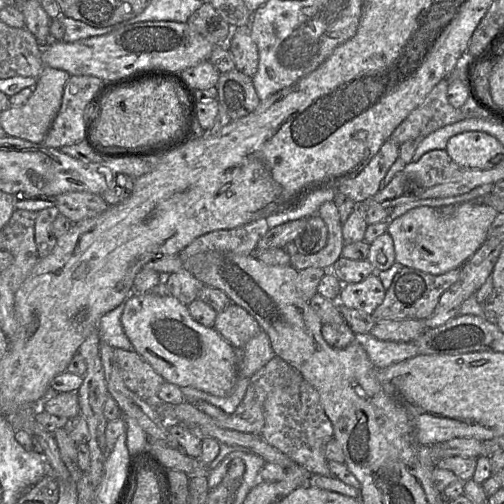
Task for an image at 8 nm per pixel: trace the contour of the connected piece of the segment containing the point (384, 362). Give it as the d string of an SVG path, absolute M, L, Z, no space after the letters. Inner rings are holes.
M370 333L357 337L360 337L360 342L363 348L365 349L369 359L377 369L388 367L392 364L415 357L417 355L426 355L418 353L418 348L416 347L414 342L394 342L379 340L376 337L372 336Z

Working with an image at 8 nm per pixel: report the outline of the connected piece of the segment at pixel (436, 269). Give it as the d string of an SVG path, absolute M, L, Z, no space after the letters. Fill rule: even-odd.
M465 202L442 207L415 207L403 215L389 220L387 232L391 235L395 250L395 262L433 275L444 274L461 267L487 240L487 232L499 214L493 207Z

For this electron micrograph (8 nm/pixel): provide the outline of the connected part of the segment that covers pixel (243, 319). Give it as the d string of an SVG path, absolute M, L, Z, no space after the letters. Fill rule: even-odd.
M231 302L217 313L214 328L237 350L243 350L247 342L261 331L257 321L244 308Z

